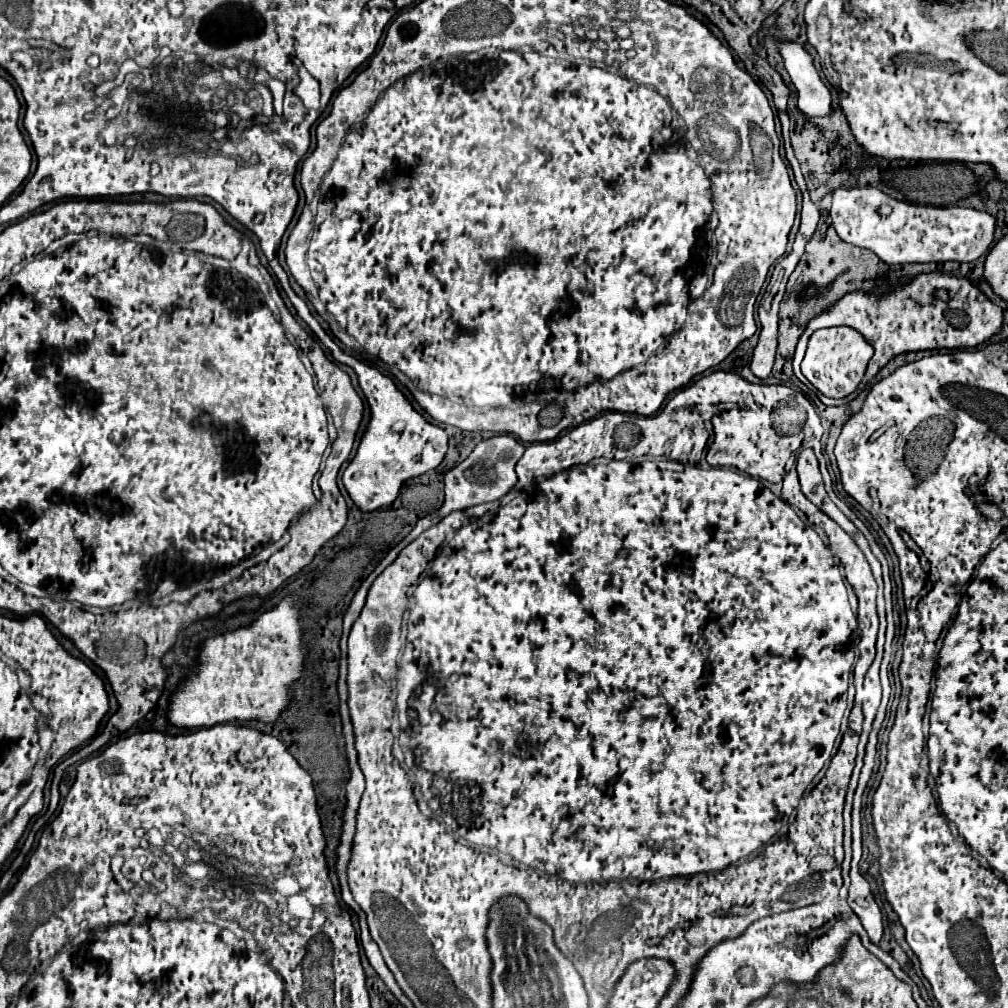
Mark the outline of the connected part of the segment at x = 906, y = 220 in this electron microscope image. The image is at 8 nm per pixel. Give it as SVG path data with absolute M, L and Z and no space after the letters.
M839 188L833 192L833 206L831 206L831 220L833 226L839 234L841 240L867 248L875 252L885 264L905 264L905 262L947 262L947 260L957 260L957 262L973 262L981 258L983 254L989 252L989 248L995 244L995 216L975 210L975 208L965 208L965 206L945 206L945 208L935 208L935 206L923 206L911 204L905 200L895 200L894 197L883 194L879 188Z

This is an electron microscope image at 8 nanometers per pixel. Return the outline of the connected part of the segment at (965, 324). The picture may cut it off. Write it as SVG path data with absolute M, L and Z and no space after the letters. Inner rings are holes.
M929 272L929 274L917 274L913 278L907 280L907 284L903 286L895 286L893 290L885 292L885 294L877 294L877 292L865 292L865 290L853 290L853 292L847 292L845 296L841 296L829 310L821 312L819 316L811 318L803 330L803 334L799 336L797 340L797 346L795 346L795 354L793 354L793 372L795 376L803 376L801 370L799 370L799 364L801 364L801 358L805 356L805 348L807 348L807 340L809 336L817 330L817 328L827 328L827 326L851 326L855 330L859 330L865 340L869 344L873 344L875 348L875 354L871 358L871 364L867 368L867 374L863 378L863 384L859 390L863 390L863 386L875 378L875 374L887 366L887 362L897 356L897 354L907 354L907 352L915 352L915 350L935 350L935 348L975 348L983 342L987 342L993 334L999 332L1001 328L1001 322L1003 322L1003 310L999 306L995 306L975 284L971 284L967 278L961 278L961 276L955 276L951 272ZM937 288L945 288L949 292L949 302L943 302L943 300L937 300L933 298L933 292Z

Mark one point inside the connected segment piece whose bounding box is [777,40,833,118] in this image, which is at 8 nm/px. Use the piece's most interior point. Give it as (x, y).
(813, 97)

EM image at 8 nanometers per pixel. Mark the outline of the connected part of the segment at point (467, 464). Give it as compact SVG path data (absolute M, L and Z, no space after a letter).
M505 434L479 442L467 460L463 460L459 466L455 466L445 474L445 502L437 510L437 516L445 518L453 510L463 510L475 504L493 502L505 496L517 484L515 464L523 456L523 452L525 446L519 444L513 436L505 436Z

